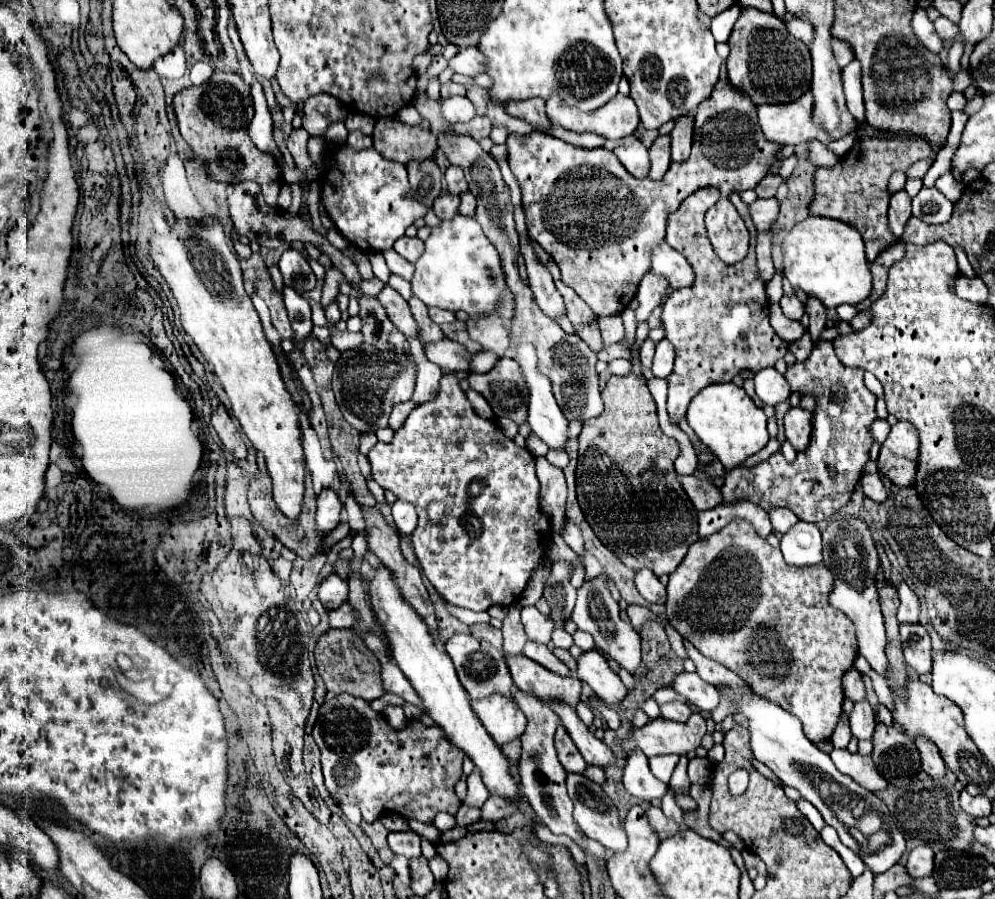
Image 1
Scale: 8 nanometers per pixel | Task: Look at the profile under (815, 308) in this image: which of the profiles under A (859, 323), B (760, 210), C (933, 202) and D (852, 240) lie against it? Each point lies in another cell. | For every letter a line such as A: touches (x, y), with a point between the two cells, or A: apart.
A: apart
B: apart
C: apart
D: touches (819, 300)

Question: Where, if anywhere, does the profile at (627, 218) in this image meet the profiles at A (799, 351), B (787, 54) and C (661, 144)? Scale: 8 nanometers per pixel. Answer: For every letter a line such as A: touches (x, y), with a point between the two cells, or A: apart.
A: apart
B: touches (744, 91)
C: touches (662, 176)

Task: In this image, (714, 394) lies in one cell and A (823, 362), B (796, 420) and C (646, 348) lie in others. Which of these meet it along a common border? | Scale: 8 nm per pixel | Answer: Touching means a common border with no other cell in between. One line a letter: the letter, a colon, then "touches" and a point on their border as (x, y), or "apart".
A: touches (734, 466)
B: apart
C: apart

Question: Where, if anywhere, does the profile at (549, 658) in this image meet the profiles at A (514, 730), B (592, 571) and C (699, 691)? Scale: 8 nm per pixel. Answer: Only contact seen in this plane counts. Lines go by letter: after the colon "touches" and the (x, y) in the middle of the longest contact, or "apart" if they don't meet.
A: apart
B: apart
C: apart

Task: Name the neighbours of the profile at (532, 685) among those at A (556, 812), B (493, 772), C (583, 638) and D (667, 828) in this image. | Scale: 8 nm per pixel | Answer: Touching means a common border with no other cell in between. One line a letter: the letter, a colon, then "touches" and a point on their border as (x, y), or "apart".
A: touches (530, 693)
B: apart
C: apart
D: apart

